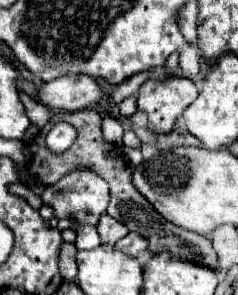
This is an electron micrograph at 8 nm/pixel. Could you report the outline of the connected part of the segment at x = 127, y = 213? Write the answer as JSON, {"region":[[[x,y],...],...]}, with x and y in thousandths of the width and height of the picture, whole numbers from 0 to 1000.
{"region":[[[353,369],[353,376],[319,376],[319,383],[244,383],[244,403],[286,403],[286,417],[303,417],[328,444],[319,478],[303,485],[294,505],[277,505],[269,519],[218,519],[210,505],[193,505],[185,492],[185,444],[143,471],[143,546],[126,546],[118,580],[160,600],[185,627],[227,627],[244,620],[244,607],[277,586],[303,580],[311,566],[378,566],[403,586],[429,593],[429,607],[454,614],[462,627],[462,695],[454,695],[454,729],[479,736],[487,749],[504,749],[513,763],[529,763],[546,783],[588,790],[613,817],[622,817],[622,844],[664,864],[664,851],[706,851],[731,878],[756,885],[798,885],[798,892],[840,892],[849,905],[882,905],[899,925],[924,925],[916,905],[916,864],[899,851],[899,831],[882,810],[832,797],[832,790],[798,790],[731,756],[706,756],[647,702],[639,688],[622,688],[588,647],[563,634],[555,620],[555,566],[513,539],[513,525],[496,512],[513,512],[504,498],[479,498],[462,485],[437,485],[429,471],[429,444],[420,444],[420,417],[429,397],[412,376],[395,369]]]}

